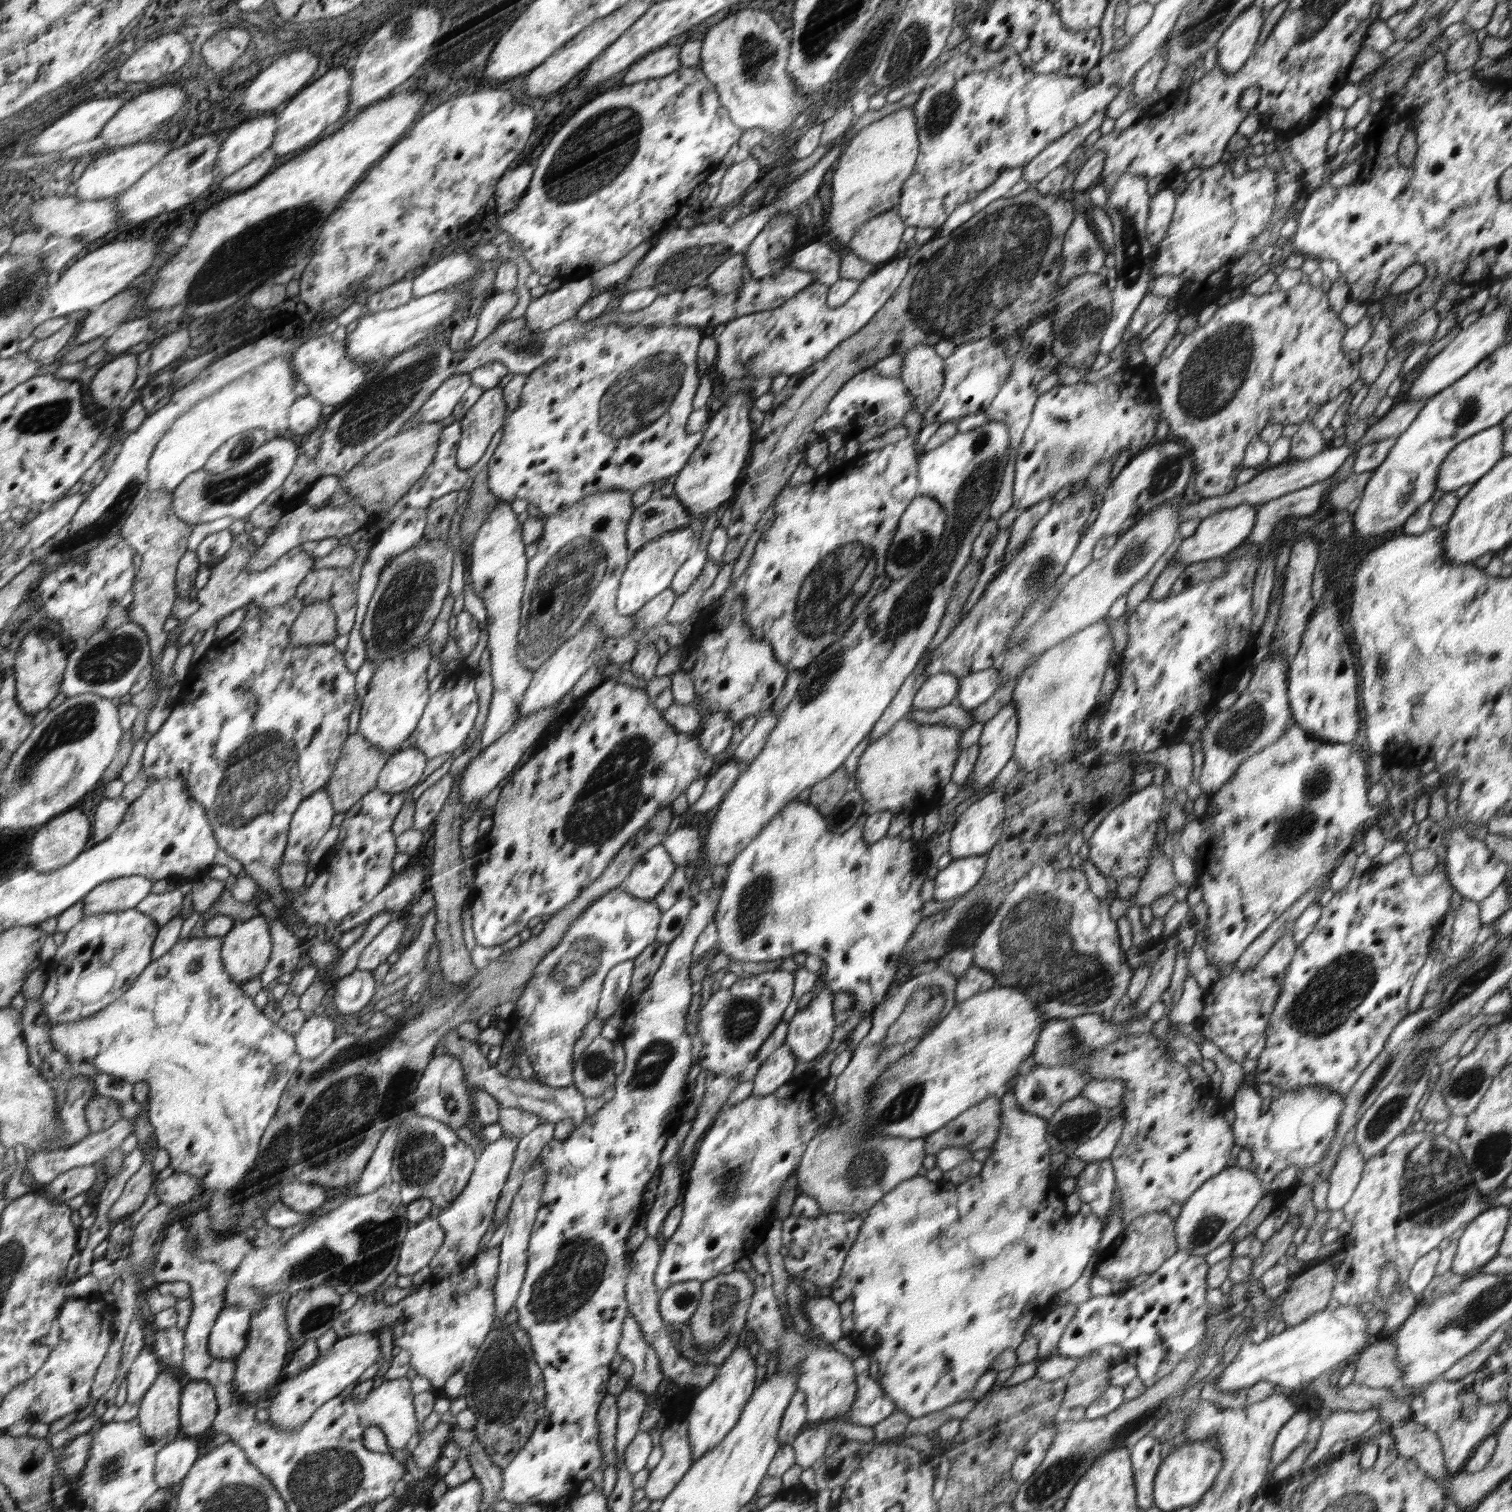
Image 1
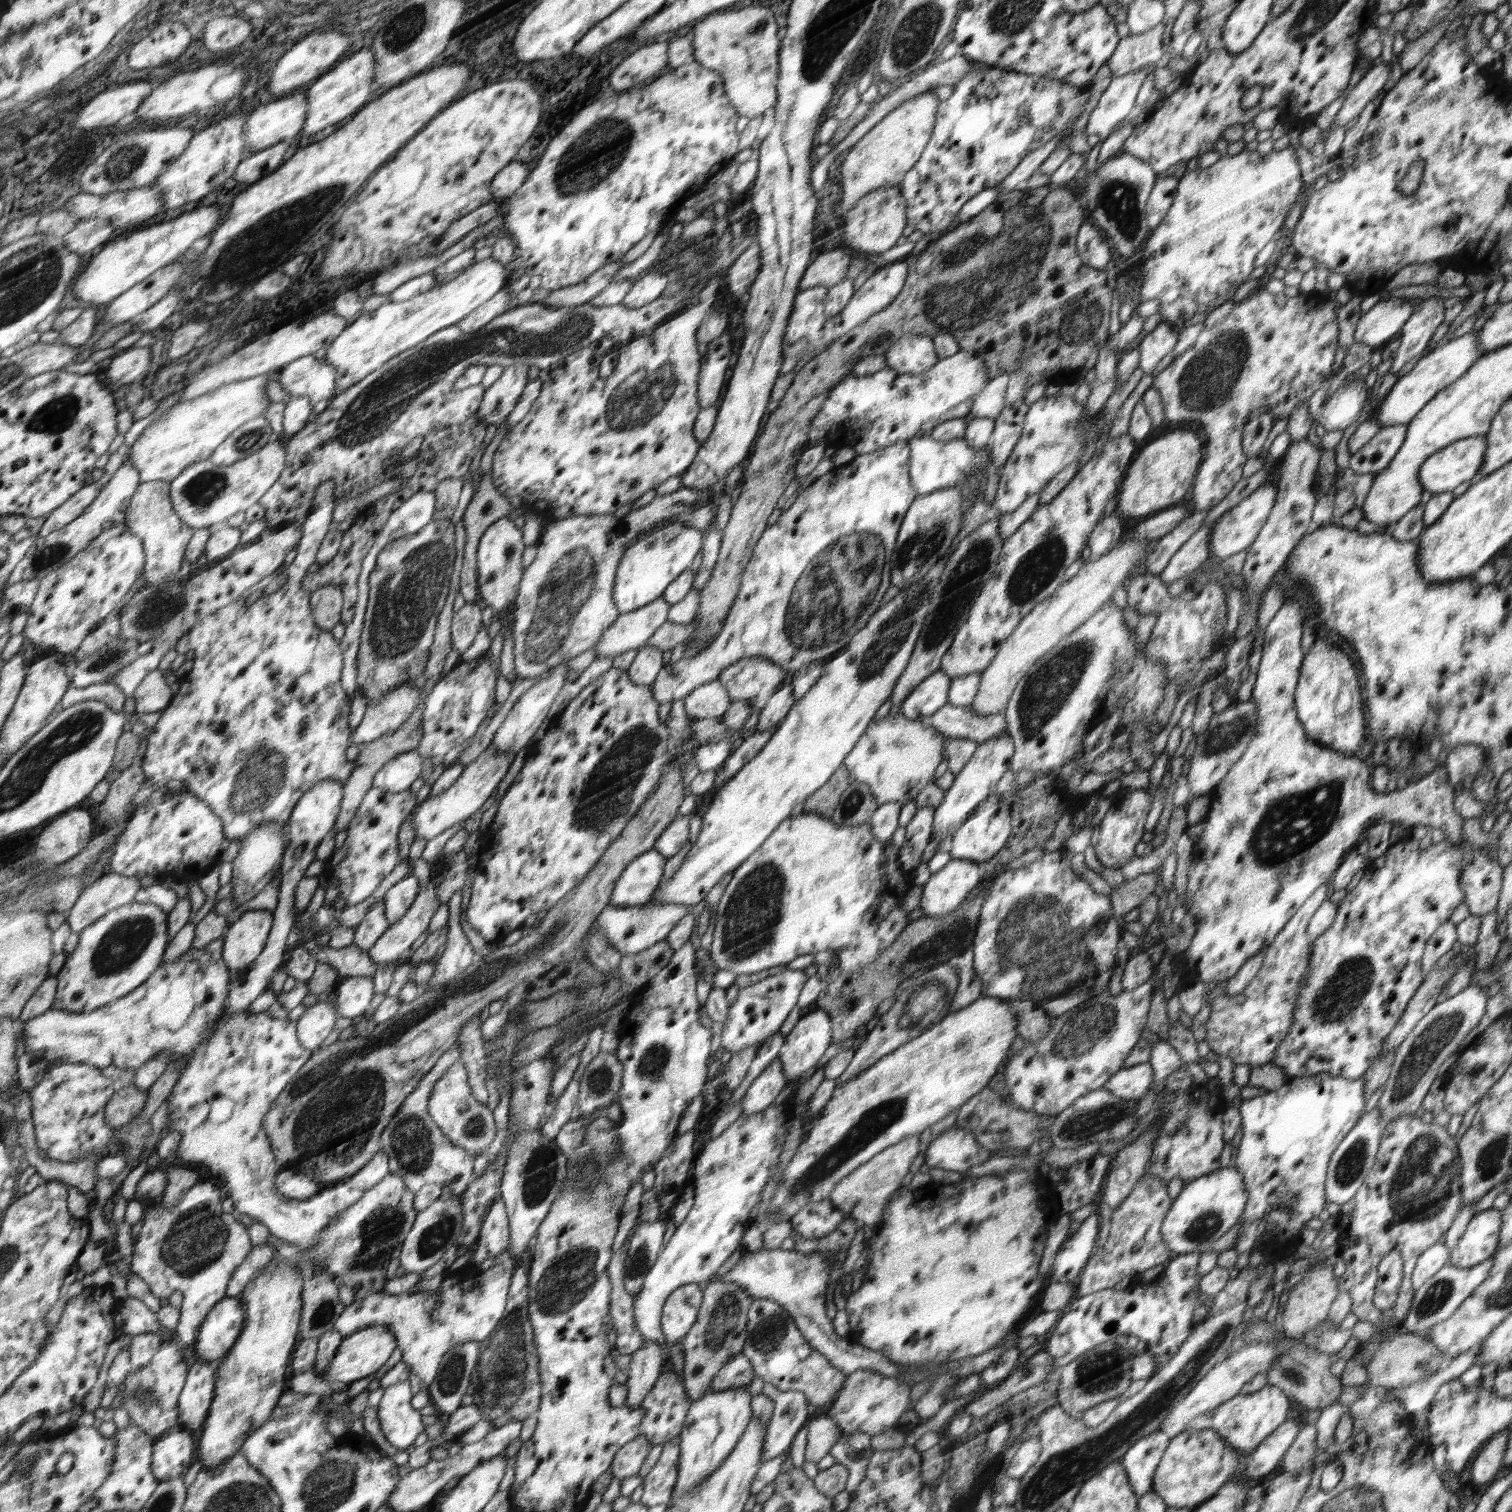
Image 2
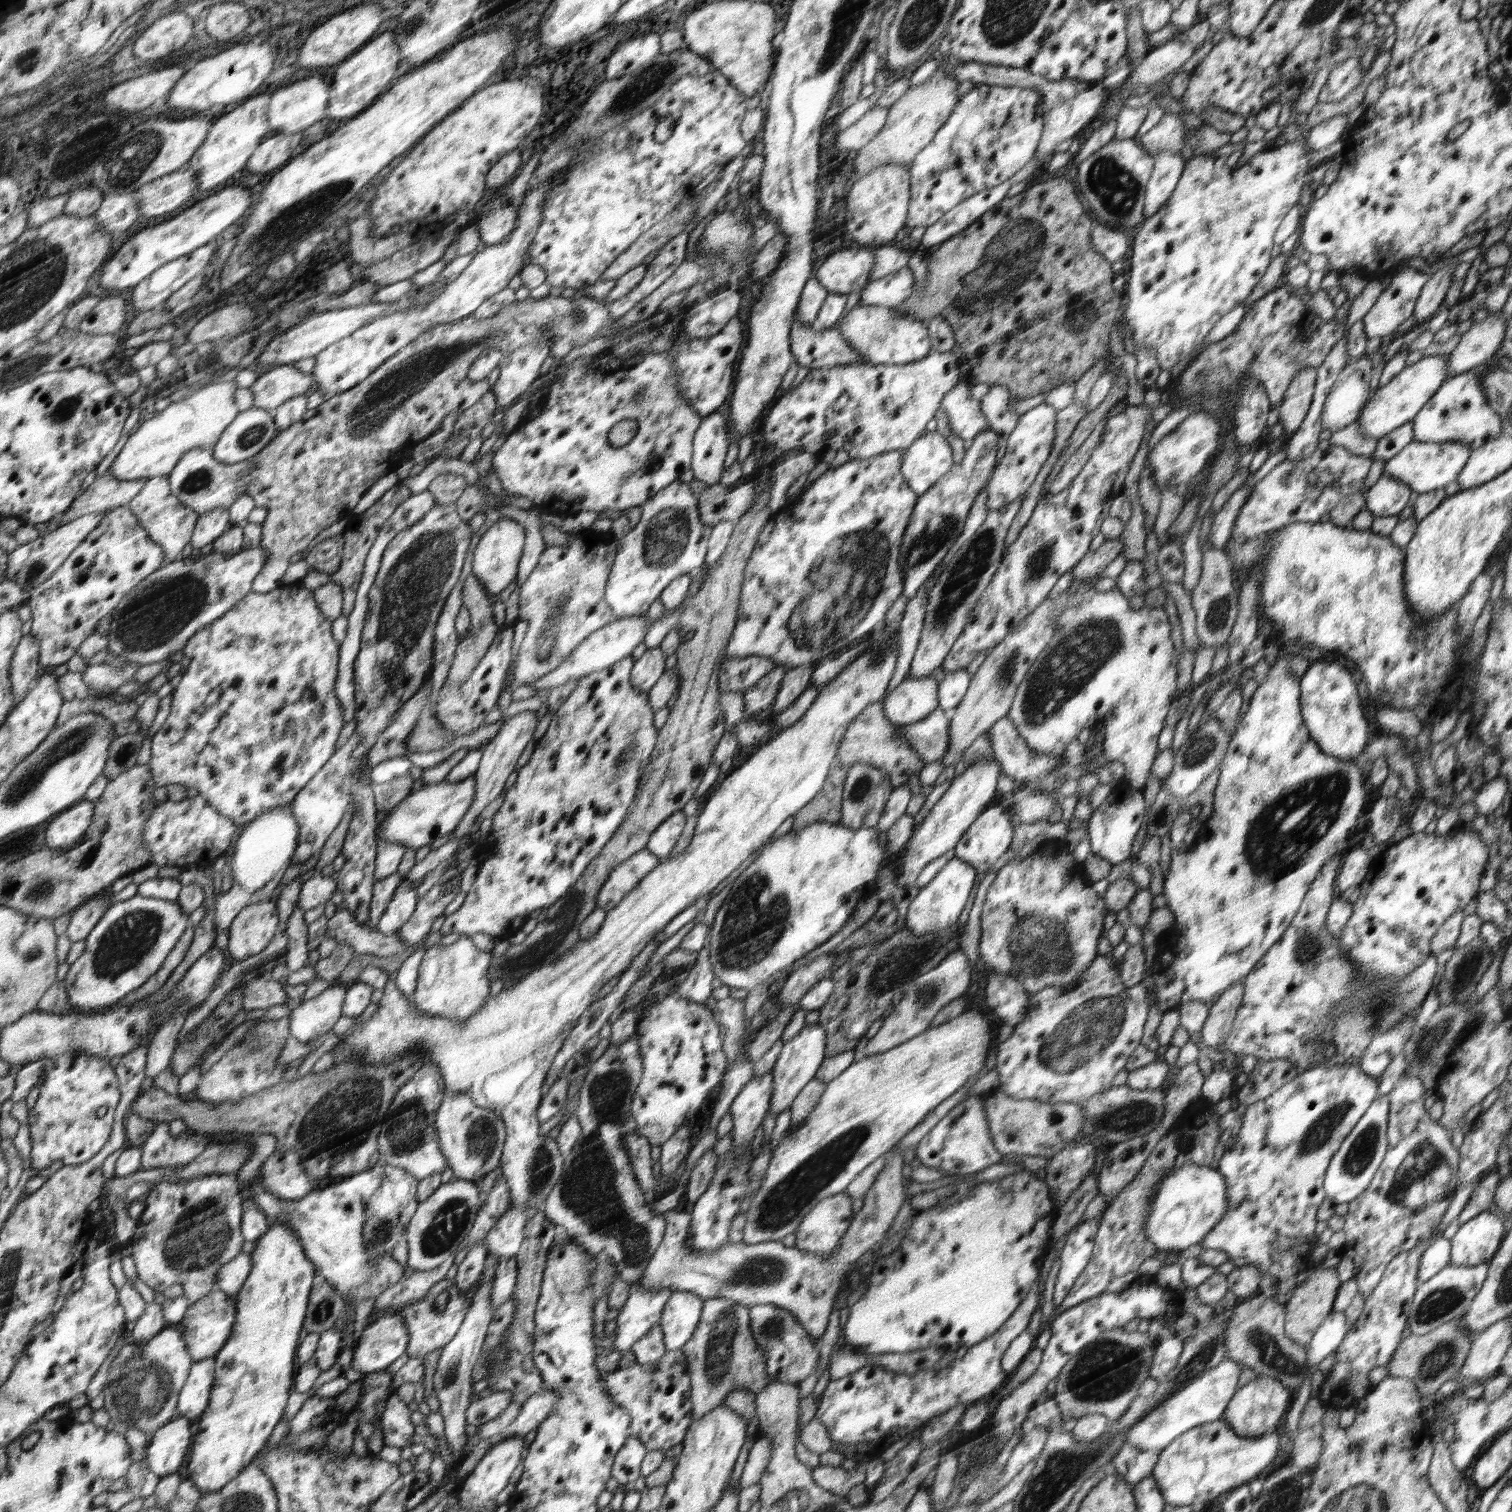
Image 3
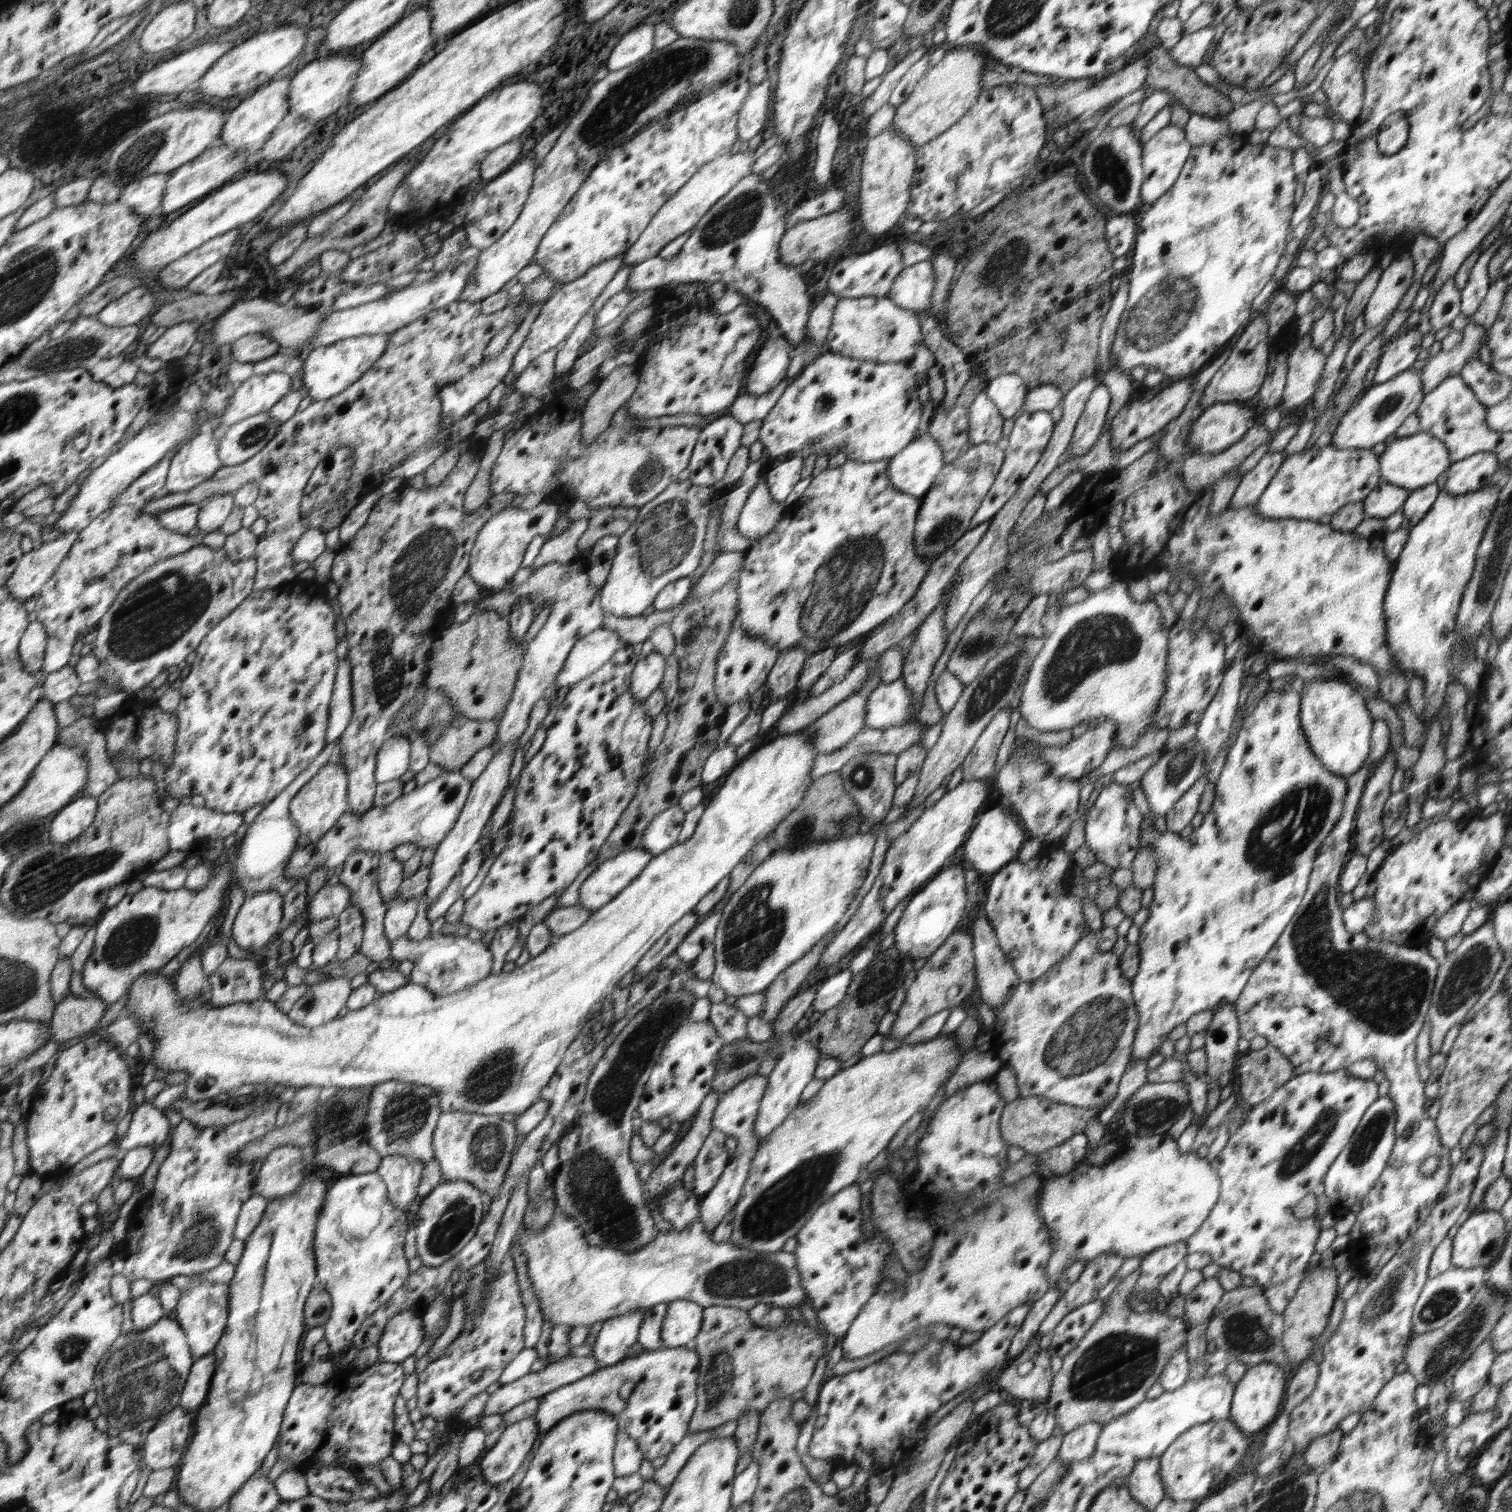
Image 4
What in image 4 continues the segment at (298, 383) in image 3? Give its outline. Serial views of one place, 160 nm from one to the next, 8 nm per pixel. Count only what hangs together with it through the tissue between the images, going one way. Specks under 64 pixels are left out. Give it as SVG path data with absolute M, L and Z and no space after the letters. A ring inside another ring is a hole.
M284 372L253 375L237 390L222 417L221 428L228 432L245 418L270 410L292 389L292 376Z

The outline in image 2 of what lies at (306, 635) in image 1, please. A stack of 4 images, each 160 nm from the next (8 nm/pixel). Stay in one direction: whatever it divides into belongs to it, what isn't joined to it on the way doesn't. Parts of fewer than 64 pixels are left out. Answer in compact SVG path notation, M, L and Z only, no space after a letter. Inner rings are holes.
M327 585L312 593L311 610L316 623L324 630L332 630L340 622L342 606L343 595L337 586Z

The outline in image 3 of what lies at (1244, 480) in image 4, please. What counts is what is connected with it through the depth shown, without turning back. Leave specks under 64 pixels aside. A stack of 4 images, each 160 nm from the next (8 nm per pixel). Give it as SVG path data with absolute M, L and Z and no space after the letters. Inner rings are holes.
M1248 485L1246 487L1241 486L1230 496L1222 509L1214 515L1209 530L1209 544L1211 546L1223 549L1229 542L1236 517L1252 491L1253 488Z

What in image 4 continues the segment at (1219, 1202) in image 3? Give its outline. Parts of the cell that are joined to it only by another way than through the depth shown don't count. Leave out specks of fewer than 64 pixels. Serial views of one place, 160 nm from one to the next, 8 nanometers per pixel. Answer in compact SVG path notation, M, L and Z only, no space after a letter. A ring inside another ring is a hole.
M1127 1134L1124 1139L1124 1147L1119 1152L1118 1157L1115 1156L1108 1164L1104 1166L1096 1166L1095 1164L1080 1164L1076 1170L1073 1170L1070 1174L1061 1174L1056 1176L1054 1179L1042 1180L1043 1189L1041 1190L1042 1200L1040 1200L1040 1216L1044 1220L1044 1226L1050 1231L1050 1244L1052 1248L1051 1257L1048 1258L1047 1280L1049 1283L1055 1286L1056 1282L1063 1278L1063 1274L1068 1266L1072 1262L1084 1262L1084 1266L1088 1262L1092 1262L1096 1256L1100 1254L1116 1254L1116 1256L1122 1256L1122 1258L1130 1258L1137 1256L1142 1258L1148 1253L1153 1253L1157 1249L1161 1249L1164 1246L1169 1246L1178 1242L1187 1242L1188 1239L1200 1228L1200 1225L1208 1218L1212 1207L1216 1204L1221 1189L1221 1180L1219 1179L1218 1173L1211 1167L1211 1163L1206 1161L1203 1153L1193 1154L1184 1152L1178 1152L1176 1144L1176 1138L1172 1138L1169 1134L1154 1134L1138 1135L1138 1134Z

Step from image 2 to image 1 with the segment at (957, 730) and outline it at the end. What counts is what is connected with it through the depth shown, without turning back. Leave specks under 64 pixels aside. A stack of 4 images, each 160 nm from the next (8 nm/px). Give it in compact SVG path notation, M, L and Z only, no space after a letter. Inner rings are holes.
M946 705L943 706L940 709L932 709L932 710L922 710L922 709L911 709L909 712L909 717L914 719L918 723L923 724L943 724L948 725L949 727L954 725L955 727L958 727L959 729L962 729L965 731L967 728L970 728L975 721L973 720L974 717L972 717L972 711L971 711L971 717L970 717L970 710L962 708L962 706L957 707L957 705Z

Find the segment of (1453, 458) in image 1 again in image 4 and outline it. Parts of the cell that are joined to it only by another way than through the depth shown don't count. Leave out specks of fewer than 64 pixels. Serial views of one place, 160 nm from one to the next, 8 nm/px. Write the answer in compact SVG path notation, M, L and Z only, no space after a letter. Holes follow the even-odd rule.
M1421 431L1392 441L1379 455L1382 482L1401 486L1410 491L1436 482L1438 477L1450 468L1450 465L1451 458L1445 444L1431 434Z

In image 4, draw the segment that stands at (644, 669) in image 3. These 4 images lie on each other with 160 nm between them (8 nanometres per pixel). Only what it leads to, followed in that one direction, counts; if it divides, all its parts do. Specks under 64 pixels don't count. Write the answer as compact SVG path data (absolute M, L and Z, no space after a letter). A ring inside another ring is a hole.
M652 651L649 655L639 659L631 676L631 691L634 697L643 701L656 690L665 671L665 657Z

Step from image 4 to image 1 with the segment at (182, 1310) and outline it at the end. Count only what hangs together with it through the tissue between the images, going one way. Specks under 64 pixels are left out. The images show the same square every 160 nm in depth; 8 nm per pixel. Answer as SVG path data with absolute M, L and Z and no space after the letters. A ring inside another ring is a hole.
M244 1306L226 1308L213 1329L210 1341L212 1356L223 1363L241 1358L247 1345L252 1311Z

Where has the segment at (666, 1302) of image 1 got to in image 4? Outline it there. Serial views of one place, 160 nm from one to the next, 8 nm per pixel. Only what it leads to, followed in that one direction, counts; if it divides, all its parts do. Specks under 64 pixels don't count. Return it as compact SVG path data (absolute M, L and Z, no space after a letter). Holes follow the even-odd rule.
M676 1300L668 1303L667 1317L663 1322L663 1347L676 1348L691 1345L702 1328L704 1309L699 1303Z

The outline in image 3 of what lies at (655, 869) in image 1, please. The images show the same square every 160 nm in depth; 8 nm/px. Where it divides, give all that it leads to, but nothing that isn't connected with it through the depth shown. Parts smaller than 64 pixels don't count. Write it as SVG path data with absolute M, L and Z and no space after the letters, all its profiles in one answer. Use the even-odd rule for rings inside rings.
M642 849L616 868L612 868L608 880L598 892L597 908L602 908L606 913L615 909L631 890L661 863L662 859L648 849Z

